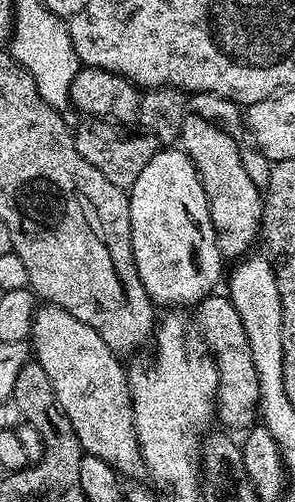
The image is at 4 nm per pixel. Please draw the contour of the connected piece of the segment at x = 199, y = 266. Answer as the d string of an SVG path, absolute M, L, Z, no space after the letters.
M161 147L157 154L143 167L139 179L127 190L129 194L129 214L131 215L131 247L135 255L135 267L147 295L158 306L185 307L196 306L197 302L210 296L217 284L222 284L223 258L217 246L215 227L211 223L211 211L203 183L195 171L195 163L180 147Z

